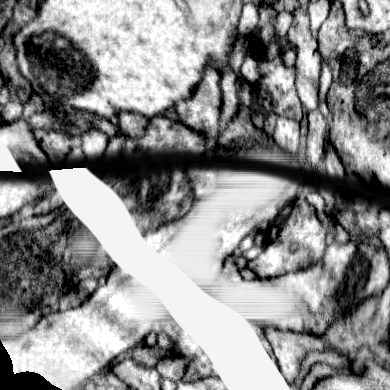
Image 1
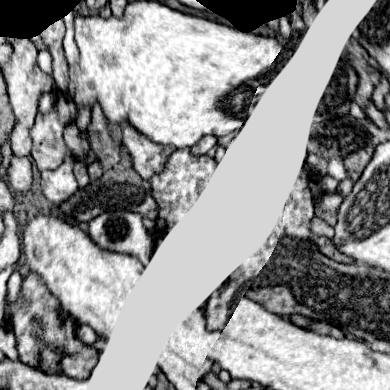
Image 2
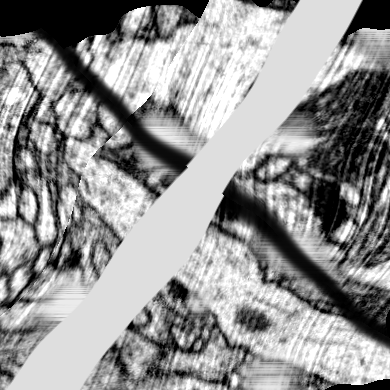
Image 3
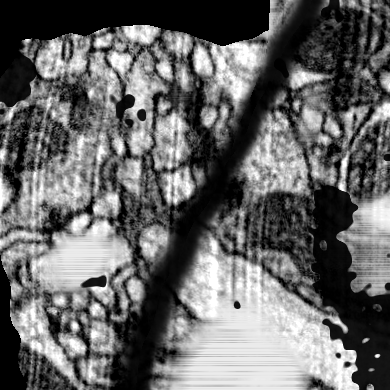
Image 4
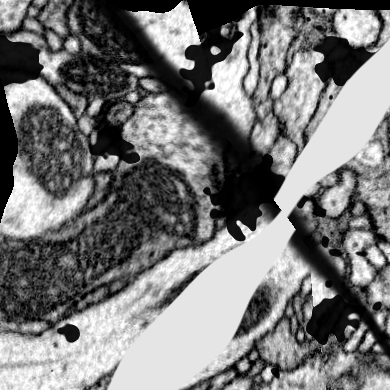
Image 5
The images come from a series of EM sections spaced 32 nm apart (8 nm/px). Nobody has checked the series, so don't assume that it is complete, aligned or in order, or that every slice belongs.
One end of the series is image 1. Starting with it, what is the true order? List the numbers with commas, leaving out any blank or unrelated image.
1, 4, 2, 3, 5

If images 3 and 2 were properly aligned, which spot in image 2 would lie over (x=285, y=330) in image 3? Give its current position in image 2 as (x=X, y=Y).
(x=255, y=348)

